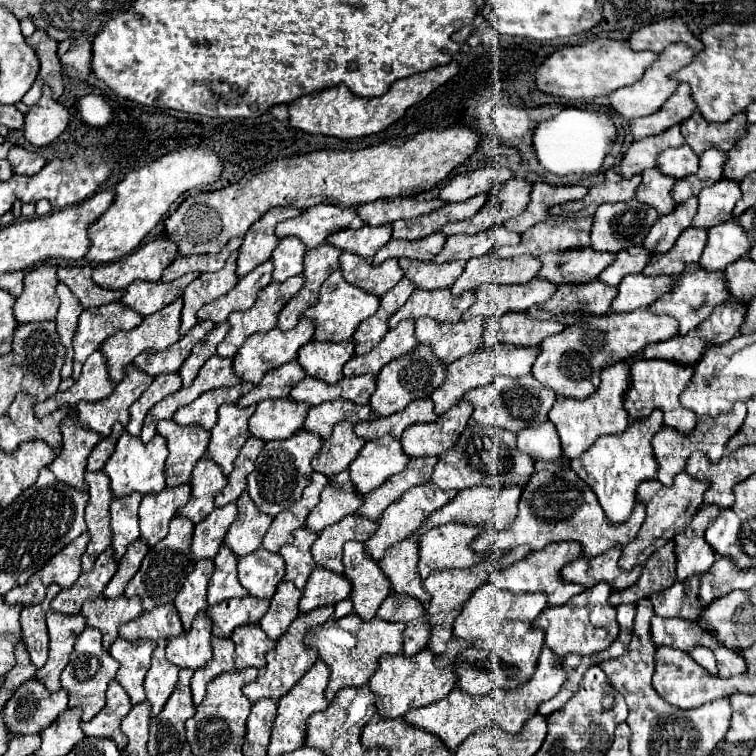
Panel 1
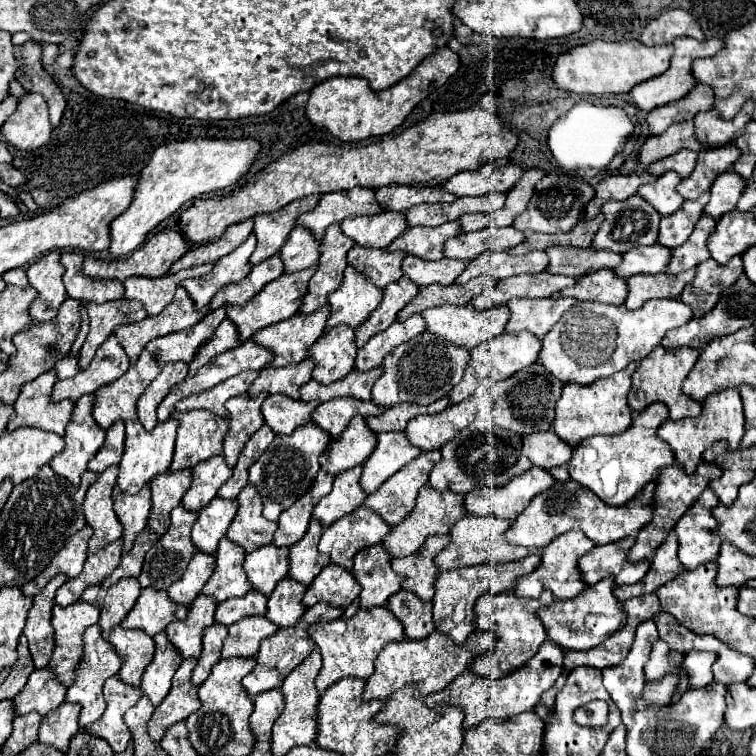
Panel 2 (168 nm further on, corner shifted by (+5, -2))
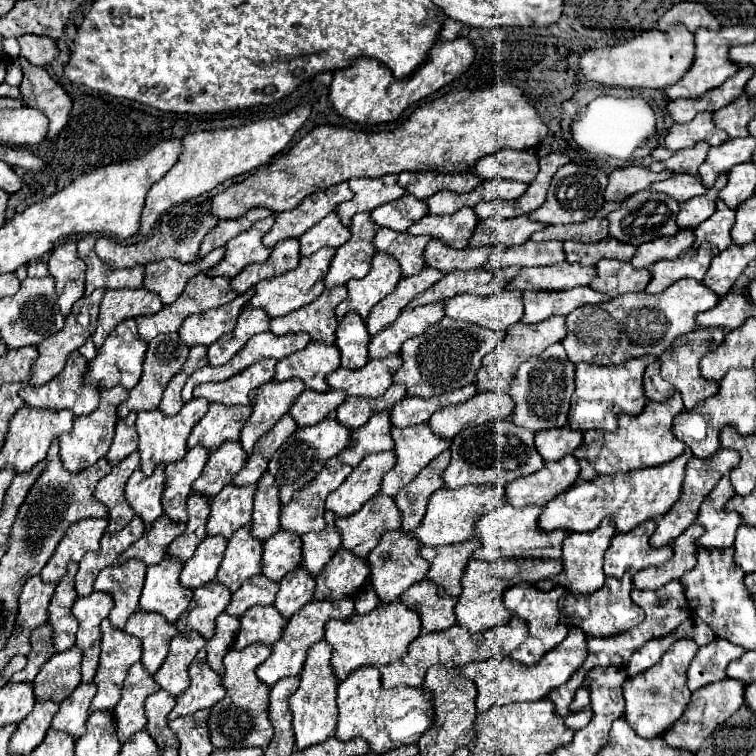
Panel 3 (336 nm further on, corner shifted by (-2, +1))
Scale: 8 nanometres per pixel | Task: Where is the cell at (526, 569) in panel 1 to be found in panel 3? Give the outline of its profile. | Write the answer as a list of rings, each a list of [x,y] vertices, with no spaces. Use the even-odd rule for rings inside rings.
[[[604,518],[600,522],[598,528],[590,530],[590,532],[572,532],[566,536],[566,540],[562,542],[562,562],[564,562],[564,576],[568,580],[568,592],[572,594],[592,594],[598,588],[602,588],[606,574],[602,570],[602,556],[614,536],[614,522],[612,518]]]

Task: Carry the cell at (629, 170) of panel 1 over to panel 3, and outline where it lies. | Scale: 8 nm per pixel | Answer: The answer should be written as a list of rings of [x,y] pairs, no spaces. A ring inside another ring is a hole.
[[[710,112],[698,114],[688,124],[674,124],[664,138],[664,146],[668,150],[682,150],[682,148],[692,148],[700,140],[708,142],[710,146],[720,146],[722,142],[728,140],[728,134],[724,130],[714,128]]]

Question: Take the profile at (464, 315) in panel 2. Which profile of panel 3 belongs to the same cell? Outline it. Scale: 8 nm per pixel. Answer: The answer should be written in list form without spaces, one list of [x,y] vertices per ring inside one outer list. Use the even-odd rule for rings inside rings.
[[[500,290],[486,298],[458,294],[444,302],[444,312],[448,318],[454,320],[464,320],[470,324],[478,324],[482,328],[506,332],[506,328],[520,322],[524,314],[522,292]]]

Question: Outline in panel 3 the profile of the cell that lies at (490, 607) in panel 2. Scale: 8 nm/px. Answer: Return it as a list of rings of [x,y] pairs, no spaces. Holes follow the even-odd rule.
[[[516,584],[510,586],[504,594],[504,604],[508,608],[508,612],[514,618],[522,618],[528,626],[528,636],[526,640],[518,646],[518,652],[512,652],[510,658],[514,662],[518,662],[520,666],[532,666],[536,664],[546,652],[550,652],[556,644],[560,644],[564,640],[564,636],[568,634],[568,626],[560,624],[560,608],[558,608],[558,600],[564,594],[562,586],[552,588],[550,592],[542,592],[532,584]]]

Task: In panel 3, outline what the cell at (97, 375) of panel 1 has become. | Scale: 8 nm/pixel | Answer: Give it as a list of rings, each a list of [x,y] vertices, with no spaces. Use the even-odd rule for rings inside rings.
[[[132,318],[120,322],[120,324],[110,332],[110,336],[106,338],[106,342],[104,342],[104,346],[100,348],[98,356],[96,356],[92,362],[88,362],[86,384],[88,384],[88,386],[94,386],[94,388],[98,388],[98,390],[104,390],[104,388],[112,388],[112,386],[122,384],[126,390],[130,390],[130,388],[140,380],[144,352],[146,352],[146,342],[140,340],[138,330],[136,330],[136,322],[134,322]]]

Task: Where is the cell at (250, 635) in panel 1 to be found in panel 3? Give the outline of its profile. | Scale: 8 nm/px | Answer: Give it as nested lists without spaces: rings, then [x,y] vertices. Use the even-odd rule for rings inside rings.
[[[254,606],[254,608],[250,608],[250,610],[240,618],[240,630],[238,630],[238,634],[236,634],[234,648],[236,648],[236,650],[242,650],[242,648],[246,648],[248,644],[254,644],[254,642],[272,646],[272,644],[280,638],[282,628],[286,626],[286,622],[288,622],[288,620],[286,620],[284,616],[280,616],[280,612],[278,612],[274,606]]]

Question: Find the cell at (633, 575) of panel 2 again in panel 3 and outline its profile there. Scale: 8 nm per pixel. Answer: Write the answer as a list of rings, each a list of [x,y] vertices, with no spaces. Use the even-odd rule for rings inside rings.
[[[644,522],[638,528],[626,532],[626,534],[616,534],[604,554],[604,572],[606,576],[622,578],[626,570],[636,568],[648,568],[648,566],[660,566],[672,556],[670,546],[662,548],[650,548],[648,540],[656,530],[656,522]]]

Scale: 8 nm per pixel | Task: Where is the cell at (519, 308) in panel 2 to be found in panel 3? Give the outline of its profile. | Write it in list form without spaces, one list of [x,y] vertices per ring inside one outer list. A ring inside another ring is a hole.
[[[578,286],[562,292],[524,292],[524,316],[520,322],[538,324],[550,316],[568,316],[574,308],[600,304],[606,300],[606,294],[600,294],[590,286]]]

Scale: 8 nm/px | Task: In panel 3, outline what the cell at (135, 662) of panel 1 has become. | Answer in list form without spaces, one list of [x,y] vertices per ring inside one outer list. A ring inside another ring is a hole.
[[[140,610],[130,616],[124,630],[142,640],[142,660],[140,662],[150,674],[154,674],[162,666],[168,654],[170,638],[178,634],[176,626],[166,622],[164,616],[148,614]]]

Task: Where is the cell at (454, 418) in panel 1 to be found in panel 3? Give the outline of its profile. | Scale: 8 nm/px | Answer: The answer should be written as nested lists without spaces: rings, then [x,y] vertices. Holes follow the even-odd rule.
[[[482,392],[460,406],[448,406],[434,412],[428,424],[438,438],[452,440],[464,428],[478,426],[488,420],[508,418],[512,410],[514,402],[506,392]]]

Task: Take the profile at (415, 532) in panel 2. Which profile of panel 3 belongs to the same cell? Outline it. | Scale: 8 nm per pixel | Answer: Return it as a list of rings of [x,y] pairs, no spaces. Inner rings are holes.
[[[464,486],[458,490],[440,488],[430,496],[428,510],[424,520],[414,532],[408,532],[412,538],[416,538],[422,546],[442,546],[442,544],[456,544],[464,542],[474,536],[474,522],[486,514],[492,512],[498,506],[506,504],[506,490],[504,486]]]

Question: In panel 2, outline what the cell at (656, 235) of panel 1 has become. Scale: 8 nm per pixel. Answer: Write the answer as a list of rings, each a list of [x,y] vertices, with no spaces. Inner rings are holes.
[[[705,191],[701,197],[697,197],[693,201],[685,201],[673,215],[663,217],[661,227],[659,227],[659,243],[663,243],[665,247],[671,247],[671,249],[685,243],[687,237],[691,235],[695,223],[699,221],[707,201],[709,201],[709,191]]]

